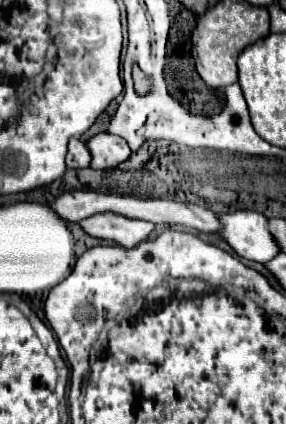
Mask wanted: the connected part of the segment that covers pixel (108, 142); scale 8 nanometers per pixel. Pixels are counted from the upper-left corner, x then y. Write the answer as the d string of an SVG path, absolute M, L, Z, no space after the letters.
M99 133L99 135L95 135L93 139L89 139L87 147L89 147L91 155L93 155L91 167L93 169L101 169L101 171L115 169L117 165L121 165L123 161L127 161L129 155L131 155L131 149L125 143L125 139L115 137L111 133Z

